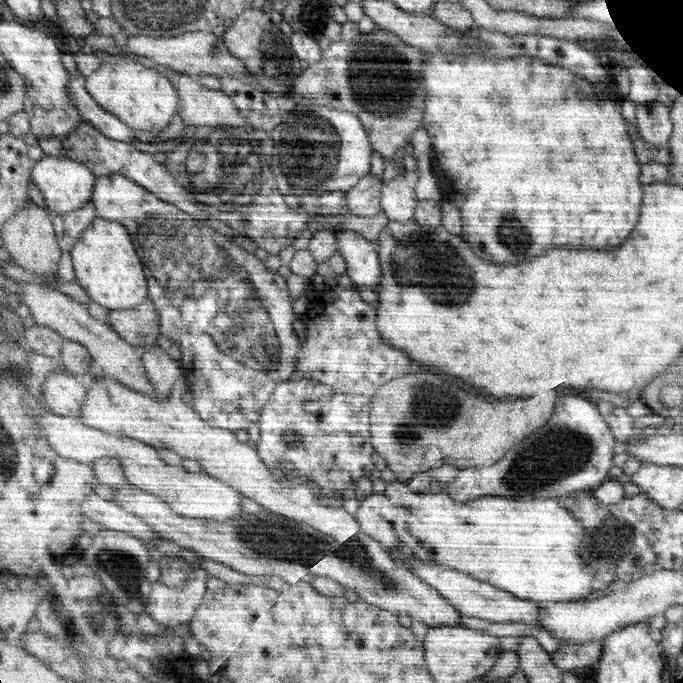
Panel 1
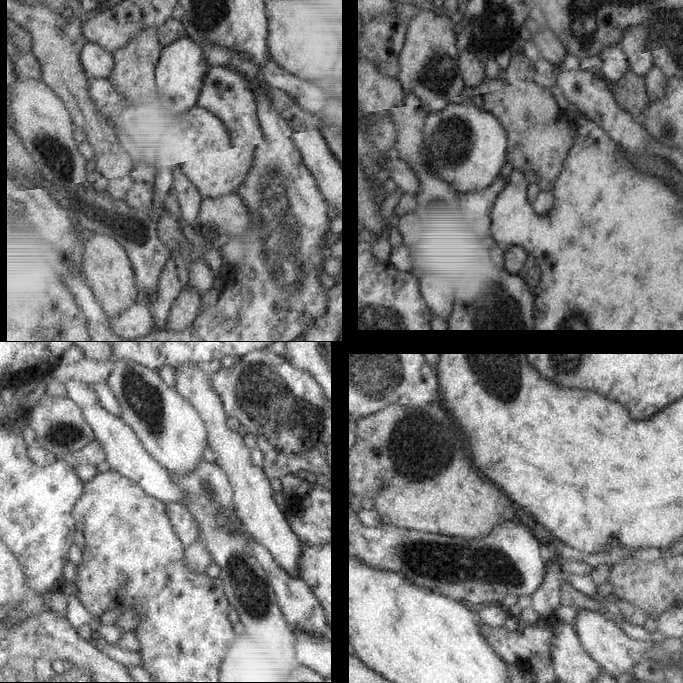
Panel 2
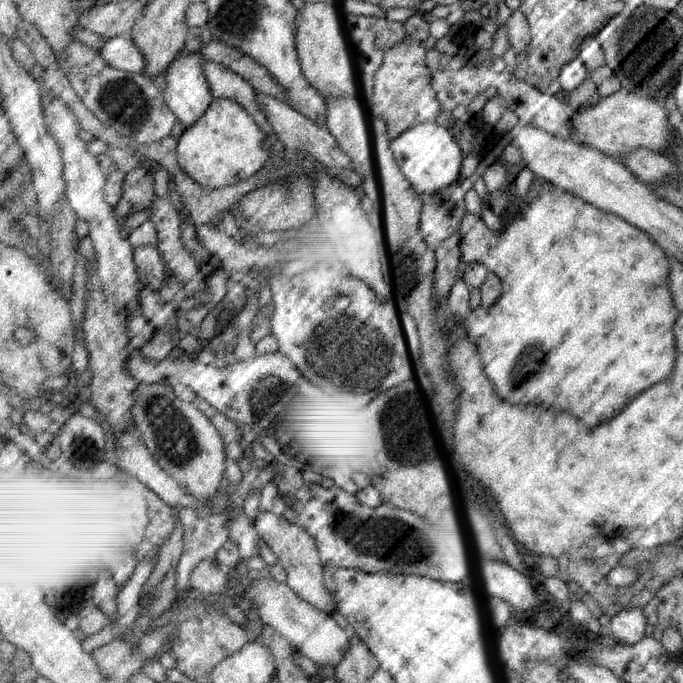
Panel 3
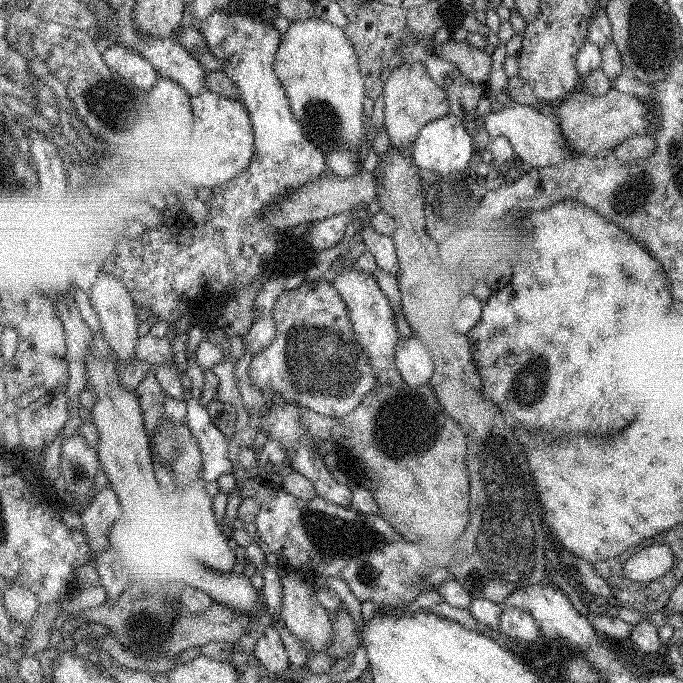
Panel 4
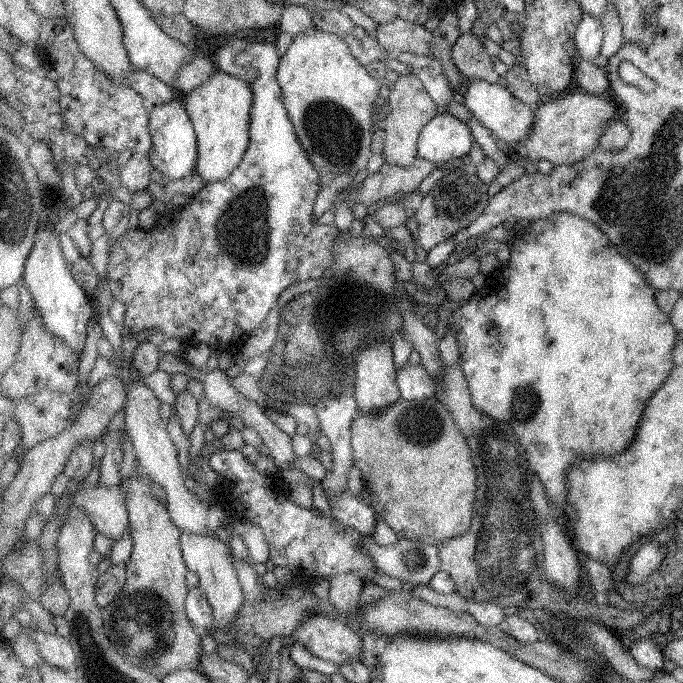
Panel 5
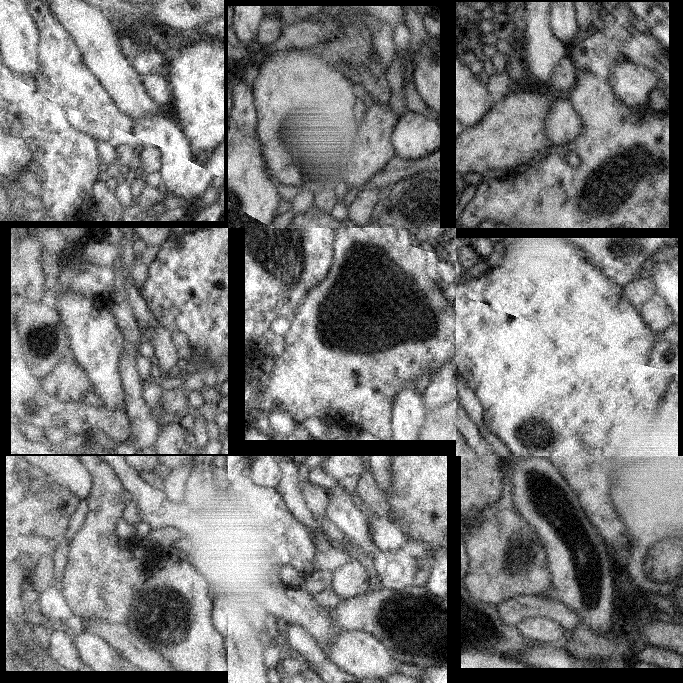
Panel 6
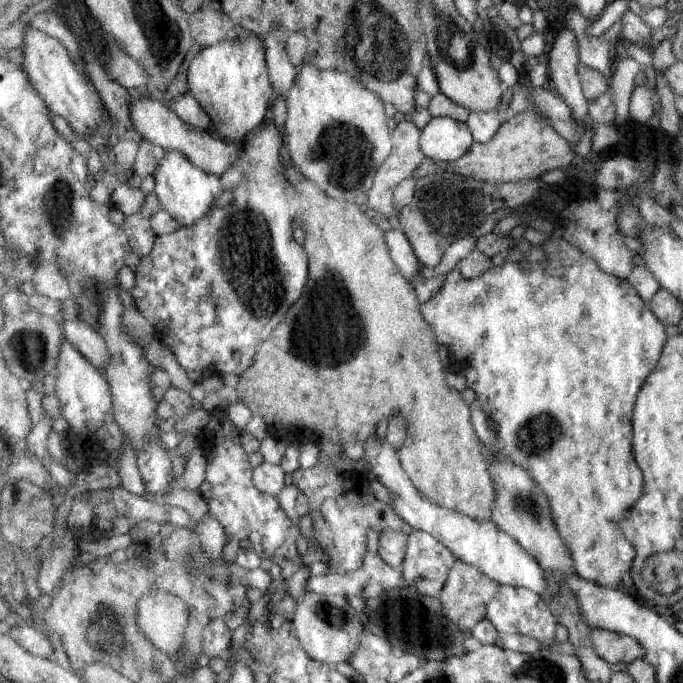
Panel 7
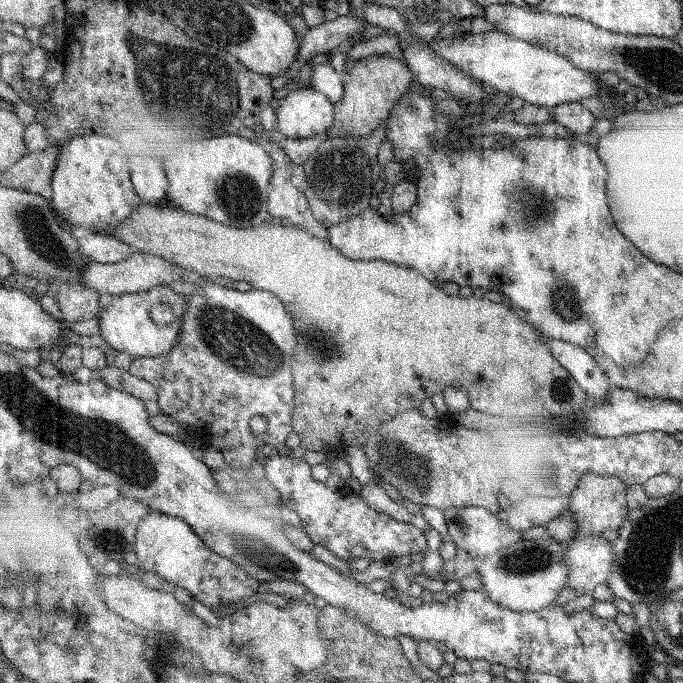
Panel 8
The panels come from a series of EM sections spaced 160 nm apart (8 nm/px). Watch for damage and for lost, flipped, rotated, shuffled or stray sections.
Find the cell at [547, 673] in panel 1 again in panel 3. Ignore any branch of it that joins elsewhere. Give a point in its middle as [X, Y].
[360, 666]

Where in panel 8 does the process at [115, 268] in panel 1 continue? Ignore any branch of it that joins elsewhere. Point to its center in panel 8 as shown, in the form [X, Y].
[93, 186]

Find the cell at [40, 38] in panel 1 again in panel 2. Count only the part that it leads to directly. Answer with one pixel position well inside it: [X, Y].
[222, 4]

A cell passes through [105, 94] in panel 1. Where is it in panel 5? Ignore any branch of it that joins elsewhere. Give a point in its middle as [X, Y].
[332, 97]

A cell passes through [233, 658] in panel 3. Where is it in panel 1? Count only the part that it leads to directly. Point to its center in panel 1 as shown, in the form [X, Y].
[457, 655]

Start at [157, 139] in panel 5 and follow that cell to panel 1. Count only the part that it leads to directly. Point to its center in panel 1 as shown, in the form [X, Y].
[67, 183]

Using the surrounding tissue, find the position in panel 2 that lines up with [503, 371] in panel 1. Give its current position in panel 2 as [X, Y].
[495, 458]

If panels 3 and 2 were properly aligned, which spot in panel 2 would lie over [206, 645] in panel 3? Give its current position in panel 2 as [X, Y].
[195, 645]

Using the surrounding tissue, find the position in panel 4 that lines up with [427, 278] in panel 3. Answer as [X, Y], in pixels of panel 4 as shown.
[436, 276]

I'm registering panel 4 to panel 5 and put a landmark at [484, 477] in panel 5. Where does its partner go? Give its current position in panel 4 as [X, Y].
[484, 477]

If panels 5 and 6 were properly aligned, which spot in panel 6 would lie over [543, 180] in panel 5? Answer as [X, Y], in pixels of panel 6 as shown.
[515, 176]

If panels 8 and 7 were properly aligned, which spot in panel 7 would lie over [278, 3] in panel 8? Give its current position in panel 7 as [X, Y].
[494, 33]

